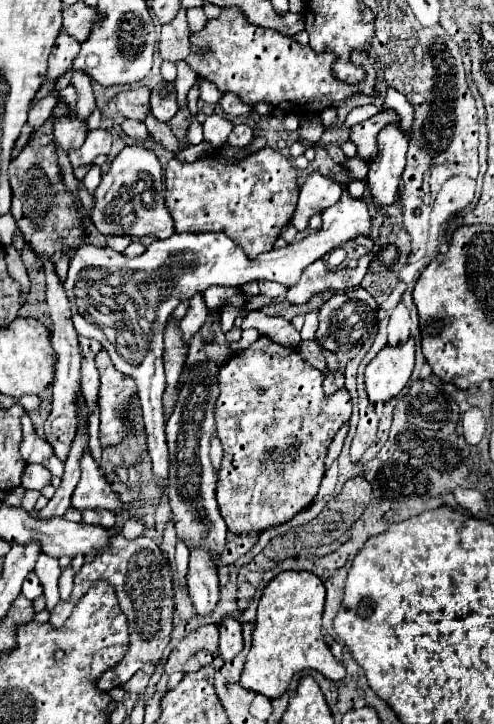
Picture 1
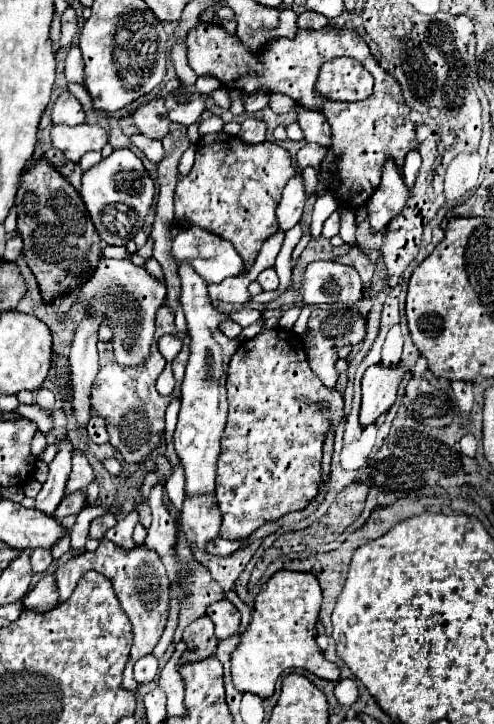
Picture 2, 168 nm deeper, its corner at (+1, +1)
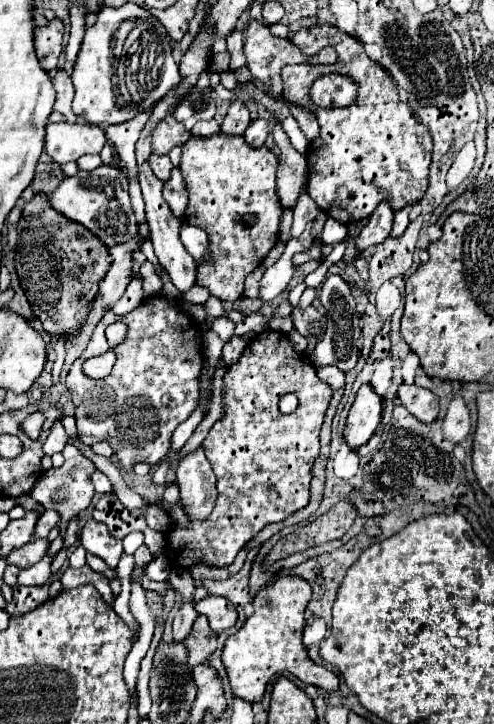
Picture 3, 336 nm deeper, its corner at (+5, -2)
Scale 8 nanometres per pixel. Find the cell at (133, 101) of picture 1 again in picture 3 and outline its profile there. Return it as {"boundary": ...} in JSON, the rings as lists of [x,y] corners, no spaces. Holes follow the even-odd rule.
{"boundary":[[[167,113],[155,127],[153,127],[153,153],[157,155],[165,155],[171,151],[171,147],[187,143],[187,139],[191,137],[191,133],[183,127],[183,123],[179,123],[171,113]]]}

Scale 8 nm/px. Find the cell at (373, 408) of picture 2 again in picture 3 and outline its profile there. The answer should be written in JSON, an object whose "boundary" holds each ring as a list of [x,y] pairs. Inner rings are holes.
{"boundary":[[[363,385],[349,409],[347,425],[343,431],[345,441],[359,449],[365,445],[375,429],[381,425],[381,411],[383,411],[383,399],[373,391],[371,385]]]}

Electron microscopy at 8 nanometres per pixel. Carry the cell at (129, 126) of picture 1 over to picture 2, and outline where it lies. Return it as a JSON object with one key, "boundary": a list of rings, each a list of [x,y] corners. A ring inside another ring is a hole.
{"boundary":[[[135,134],[135,136],[131,136],[131,140],[133,140],[133,144],[135,144],[153,164],[159,164],[159,162],[165,158],[165,150],[163,150],[161,142],[149,140],[149,138],[143,136],[143,134]]]}

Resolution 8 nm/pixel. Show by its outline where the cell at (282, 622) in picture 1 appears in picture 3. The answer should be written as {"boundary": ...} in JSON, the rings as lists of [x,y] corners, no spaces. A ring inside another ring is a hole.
{"boundary":[[[279,577],[275,583],[267,585],[255,595],[255,613],[235,635],[225,641],[223,647],[223,665],[235,697],[241,697],[249,703],[259,703],[265,695],[265,685],[269,679],[283,671],[289,671],[303,683],[321,687],[325,691],[335,691],[339,687],[339,677],[329,669],[315,665],[303,645],[305,609],[309,601],[311,585],[301,577]]]}

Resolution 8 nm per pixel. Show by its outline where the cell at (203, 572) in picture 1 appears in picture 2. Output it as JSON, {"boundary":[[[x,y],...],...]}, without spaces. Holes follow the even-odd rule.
{"boundary":[[[185,496],[181,508],[181,530],[187,542],[205,550],[207,542],[219,536],[221,510],[215,496]]]}

